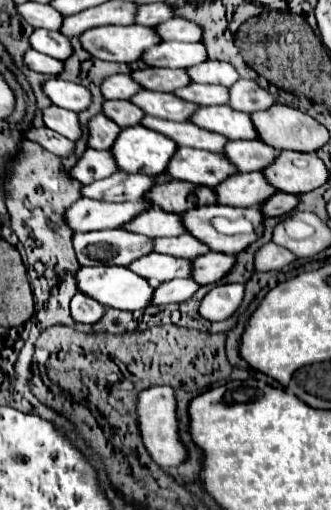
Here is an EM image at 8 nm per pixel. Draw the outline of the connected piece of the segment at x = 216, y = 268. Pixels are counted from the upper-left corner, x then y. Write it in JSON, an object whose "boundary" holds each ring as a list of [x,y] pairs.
{"boundary":[[[205,253],[201,257],[191,259],[191,277],[195,283],[199,285],[209,285],[209,283],[217,283],[225,273],[231,271],[235,257],[225,255],[225,253]]]}

